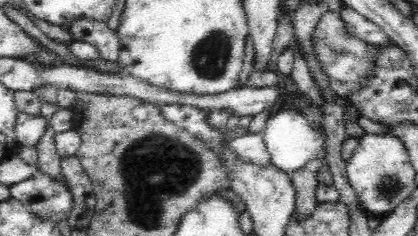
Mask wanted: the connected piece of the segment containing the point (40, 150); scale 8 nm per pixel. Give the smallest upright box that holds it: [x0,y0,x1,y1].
[36,126,71,195]

